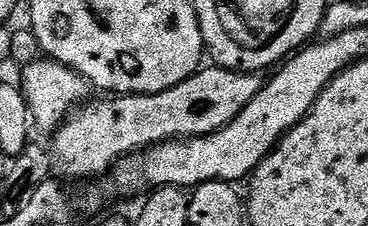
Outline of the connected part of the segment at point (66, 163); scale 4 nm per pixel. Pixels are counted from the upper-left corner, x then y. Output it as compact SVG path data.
M212 64L207 68L201 68L191 74L182 84L178 84L169 90L163 90L157 94L130 94L116 96L112 102L92 102L81 105L72 111L64 120L63 129L76 130L73 134L61 133L60 139L54 146L54 158L60 170L69 179L84 178L80 180L96 180L99 174L107 175L112 167L124 157L125 154L134 154L137 150L143 150L155 146L157 142L175 142L182 138L201 138L207 134L214 134L226 124L230 124L254 100L262 85L259 73L246 74L235 70L221 70L219 66Z

